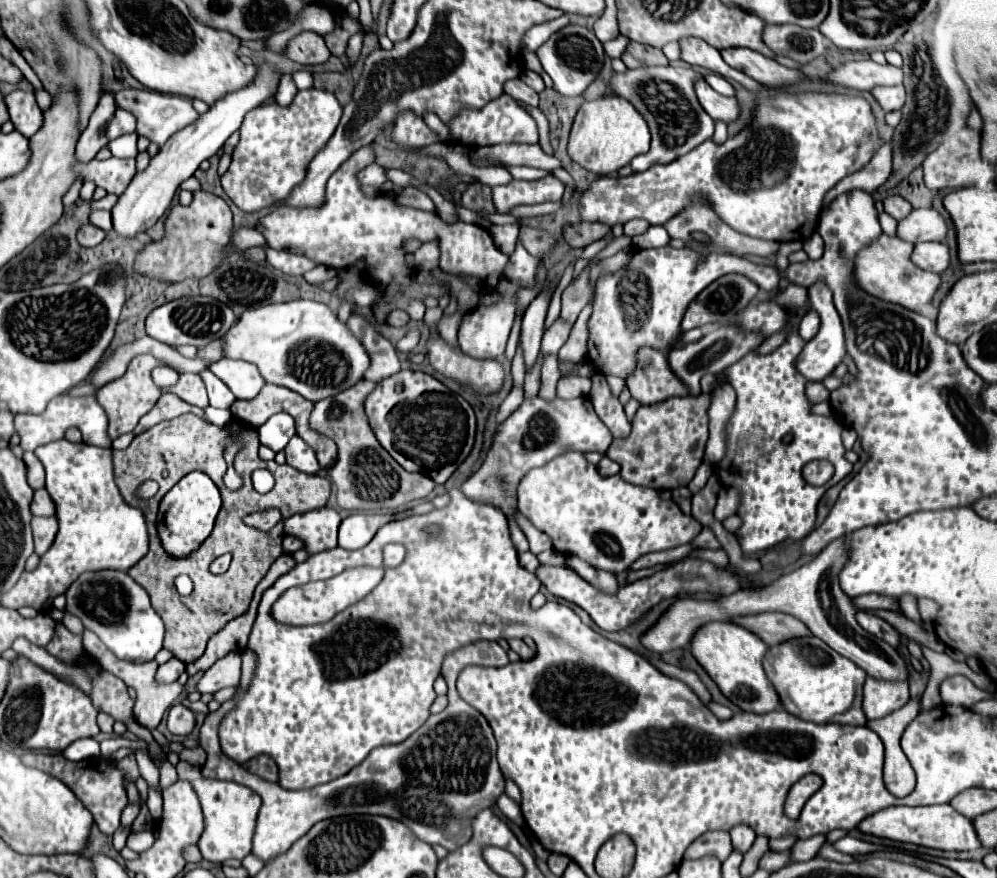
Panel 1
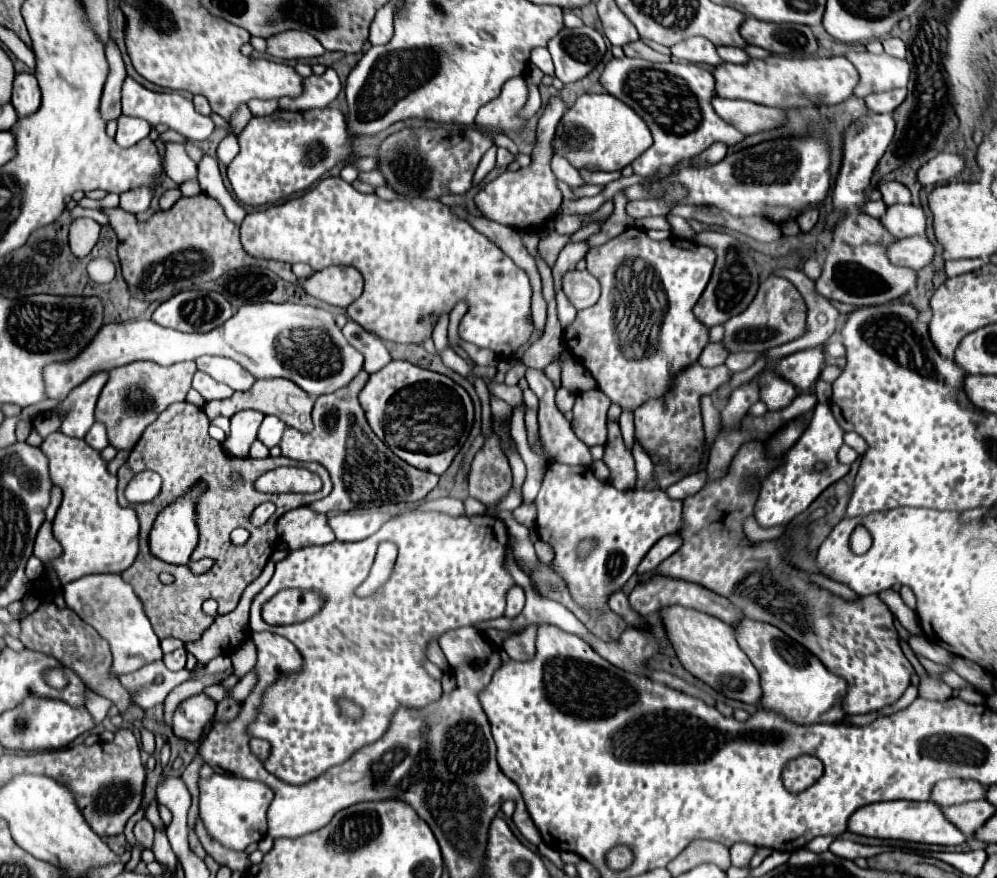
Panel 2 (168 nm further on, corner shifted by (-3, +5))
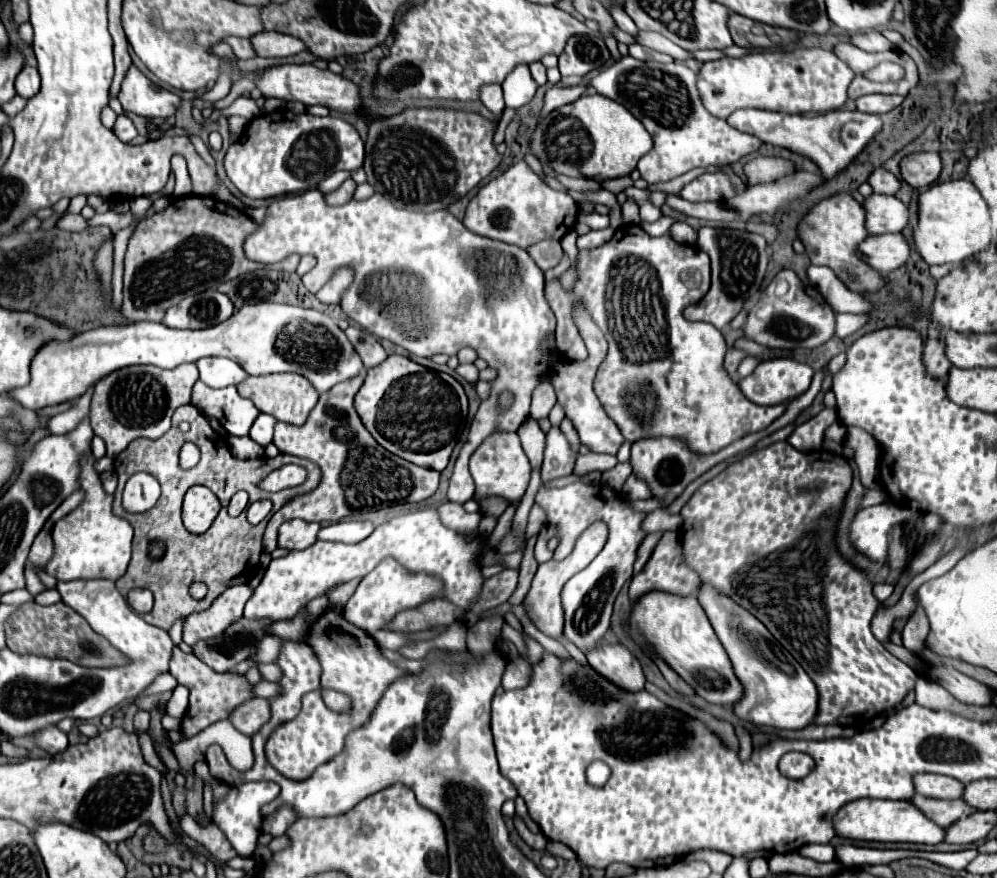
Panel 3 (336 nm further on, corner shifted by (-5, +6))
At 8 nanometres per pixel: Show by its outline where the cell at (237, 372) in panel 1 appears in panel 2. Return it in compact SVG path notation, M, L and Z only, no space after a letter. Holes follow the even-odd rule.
M203 355L195 363L197 363L199 371L205 371L213 379L229 385L235 391L249 391L255 383L255 377L249 371L245 371L245 367L241 367L241 363L235 363L229 357Z

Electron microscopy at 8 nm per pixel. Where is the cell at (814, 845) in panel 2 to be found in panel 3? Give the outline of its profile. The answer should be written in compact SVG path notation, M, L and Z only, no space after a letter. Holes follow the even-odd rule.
M807 844L807 846L803 846L803 850L799 850L799 854L813 858L817 862L835 860L835 848L831 844Z

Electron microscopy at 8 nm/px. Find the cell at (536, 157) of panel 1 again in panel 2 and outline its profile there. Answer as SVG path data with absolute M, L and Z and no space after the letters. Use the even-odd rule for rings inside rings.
M579 169L579 173L587 185L607 185L609 181L621 177L621 173L603 173L603 171L589 171L589 169Z

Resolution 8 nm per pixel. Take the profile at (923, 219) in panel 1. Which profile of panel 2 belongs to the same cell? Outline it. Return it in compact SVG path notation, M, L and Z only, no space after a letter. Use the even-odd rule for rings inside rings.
M897 205L887 207L885 217L881 219L893 237L911 237L911 235L925 235L927 229L927 215L923 207L915 205Z

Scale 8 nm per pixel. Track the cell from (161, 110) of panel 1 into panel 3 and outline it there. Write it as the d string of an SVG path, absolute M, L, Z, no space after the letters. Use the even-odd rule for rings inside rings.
M131 66L121 82L119 102L125 110L145 118L169 118L181 106L181 98L165 88L157 88L143 76L137 66Z

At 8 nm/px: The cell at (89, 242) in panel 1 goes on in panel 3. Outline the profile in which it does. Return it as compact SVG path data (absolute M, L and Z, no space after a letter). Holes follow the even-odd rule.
M67 212L57 220L55 226L59 226L59 230L67 230L67 232L83 232L87 228L87 222L81 214L69 214Z

